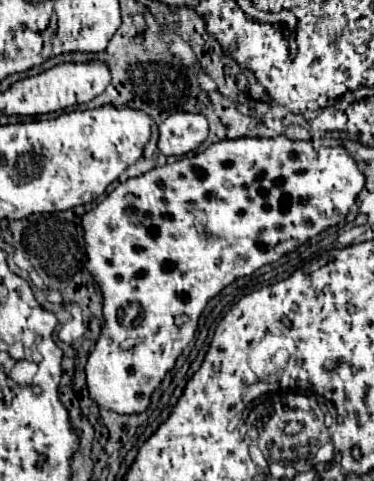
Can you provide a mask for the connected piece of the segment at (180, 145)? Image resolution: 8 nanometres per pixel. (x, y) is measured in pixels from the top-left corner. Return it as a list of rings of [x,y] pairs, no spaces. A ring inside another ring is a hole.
[[[176,112],[158,124],[158,150],[164,156],[182,156],[196,150],[208,136],[208,122],[202,114]]]

